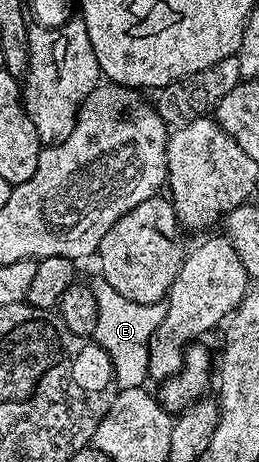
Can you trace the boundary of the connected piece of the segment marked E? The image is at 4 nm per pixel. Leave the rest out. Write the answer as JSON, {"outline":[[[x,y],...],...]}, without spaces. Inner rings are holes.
{"outline":[[[100,281],[93,288],[96,295],[98,322],[93,340],[108,354],[114,368],[114,384],[118,389],[143,388],[150,377],[148,359],[150,343],[154,333],[166,314],[163,302],[156,304],[140,304],[120,295],[110,284]],[[98,284],[98,285],[97,285]]]}

